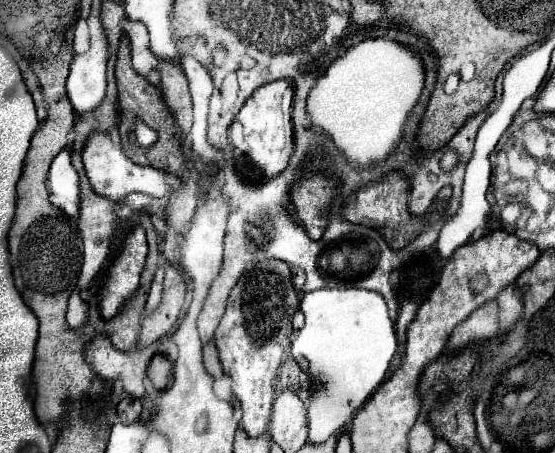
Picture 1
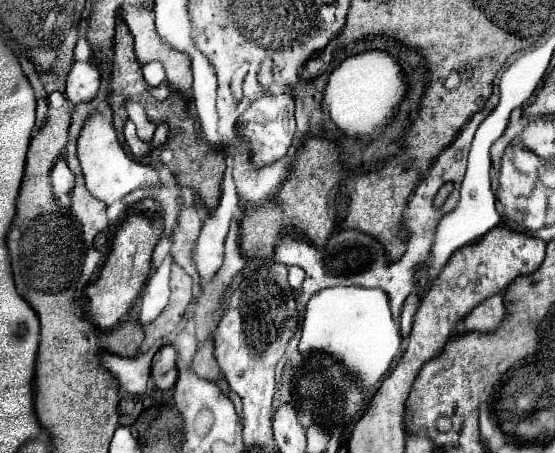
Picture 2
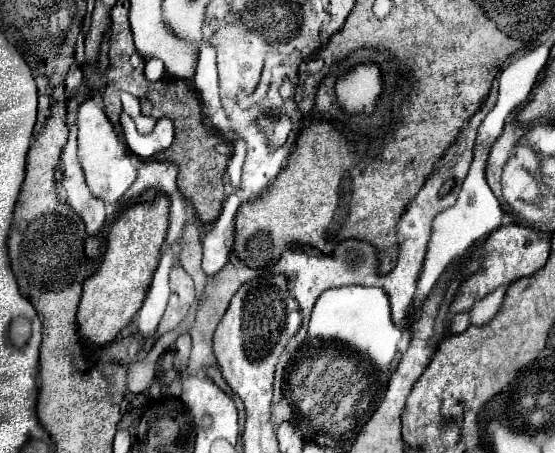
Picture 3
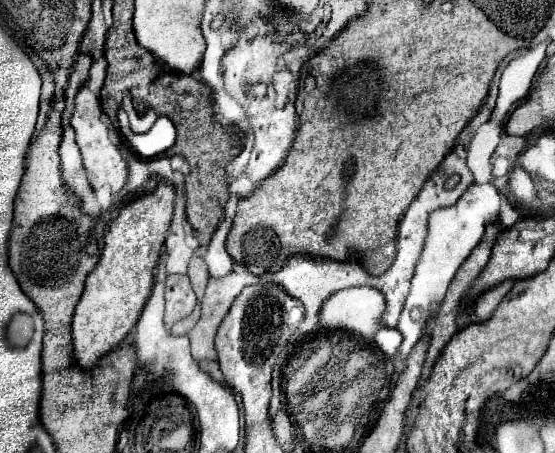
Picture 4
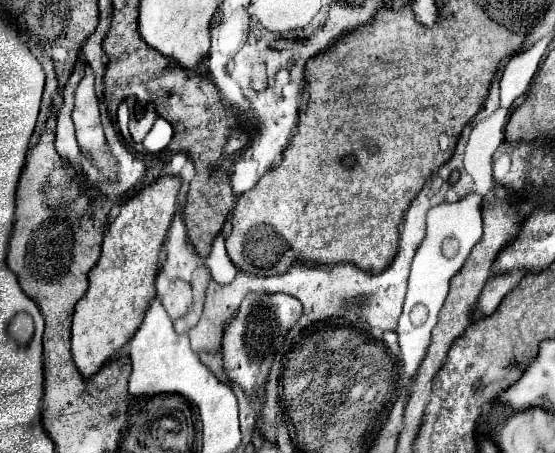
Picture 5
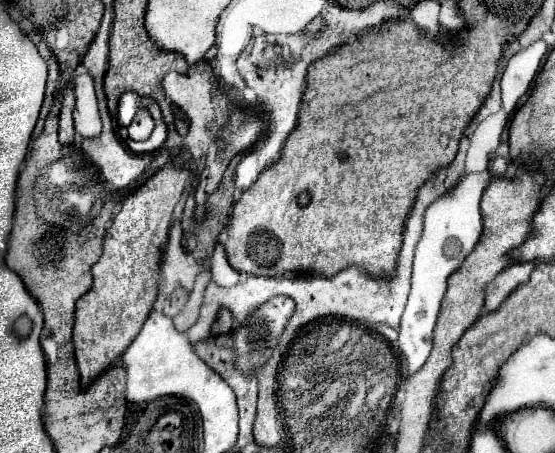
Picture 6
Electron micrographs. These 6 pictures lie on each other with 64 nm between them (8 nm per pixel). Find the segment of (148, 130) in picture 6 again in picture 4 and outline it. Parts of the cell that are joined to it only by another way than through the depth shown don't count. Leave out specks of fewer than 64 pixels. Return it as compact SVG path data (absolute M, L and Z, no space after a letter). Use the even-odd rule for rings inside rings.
M124 94L122 108L124 108L124 110L128 112L128 116L130 116L130 128L132 128L132 132L136 132L136 134L144 134L144 132L148 132L148 130L152 128L154 120L156 120L156 114L154 114L154 112L138 114L136 108L134 108L134 104L132 104L132 98L126 96L126 94Z

